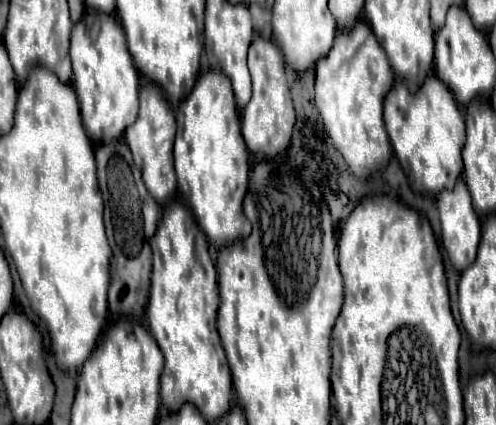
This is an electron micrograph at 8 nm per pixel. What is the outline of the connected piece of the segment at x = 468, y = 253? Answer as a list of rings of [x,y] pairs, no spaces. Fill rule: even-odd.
[[[464,178],[456,182],[452,190],[442,190],[438,194],[438,214],[442,222],[442,244],[454,264],[456,270],[464,270],[476,258],[476,246],[480,240],[480,216],[472,210],[472,196],[468,194],[468,186],[464,186]]]

